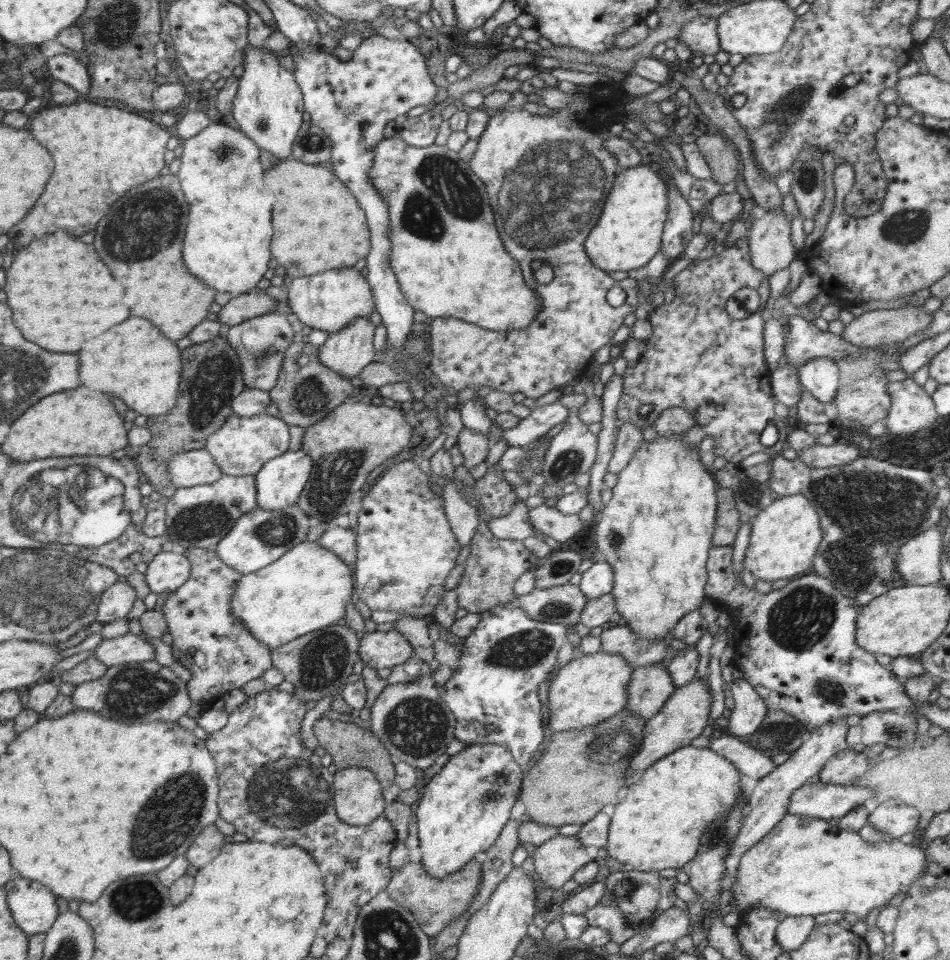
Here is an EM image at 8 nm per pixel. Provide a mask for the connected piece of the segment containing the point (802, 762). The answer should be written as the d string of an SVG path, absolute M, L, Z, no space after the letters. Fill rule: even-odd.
M847 717L840 719L838 723L827 723L824 727L814 730L801 747L790 754L790 758L784 764L775 766L770 774L759 779L752 795L748 798L748 810L745 812L740 831L734 837L730 856L740 858L749 848L752 848L752 845L760 842L784 816L787 816L789 800L794 790L808 783L812 776L816 776L828 759L846 750L848 729L860 719L860 717Z

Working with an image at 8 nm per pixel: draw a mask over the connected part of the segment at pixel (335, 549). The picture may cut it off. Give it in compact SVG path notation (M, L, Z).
M329 526L317 539L317 543L331 550L342 562L352 566L356 560L357 546L354 526Z

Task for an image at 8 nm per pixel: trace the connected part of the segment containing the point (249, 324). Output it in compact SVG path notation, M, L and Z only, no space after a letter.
M272 311L249 318L228 330L226 339L240 359L243 383L247 388L263 391L274 388L283 365L285 350L298 339L297 335L292 333L290 321L287 311Z

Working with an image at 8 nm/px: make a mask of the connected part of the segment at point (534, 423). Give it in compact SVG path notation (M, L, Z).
M560 401L536 407L526 418L514 427L505 429L501 440L505 440L510 447L528 446L532 441L541 438L553 426L564 424L568 418L568 409Z

